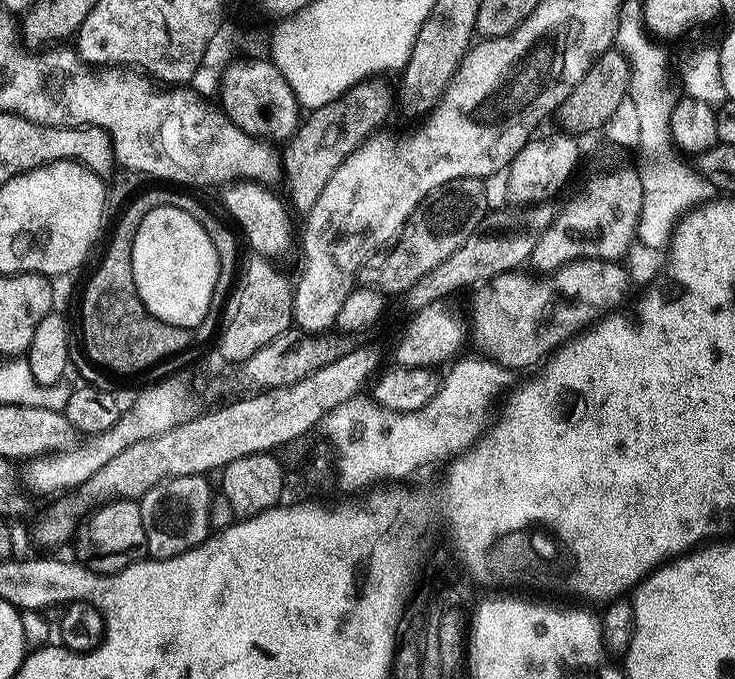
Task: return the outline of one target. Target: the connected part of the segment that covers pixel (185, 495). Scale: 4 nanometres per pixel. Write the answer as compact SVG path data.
M179 476L162 481L140 497L138 503L142 510L142 526L146 530L144 543L151 559L165 560L180 556L208 539L212 528L210 506L214 488L206 481L204 476Z

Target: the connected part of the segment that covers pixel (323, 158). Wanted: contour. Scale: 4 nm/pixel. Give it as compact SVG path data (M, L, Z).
M384 78L361 80L334 102L311 109L291 135L292 142L282 152L282 168L286 178L288 176L291 181L290 188L295 192L301 209L311 208L318 194L322 194L322 186L330 182L330 174L334 174L340 163L351 152L358 150L358 146L373 135L381 127L379 124L391 114L392 88L382 79Z

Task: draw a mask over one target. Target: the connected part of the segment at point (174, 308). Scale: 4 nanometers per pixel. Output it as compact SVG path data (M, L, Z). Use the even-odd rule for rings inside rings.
M158 206L142 218L132 243L132 281L140 303L162 322L170 322L174 326L182 326L193 330L199 329L208 311L214 308L212 299L216 296L216 283L220 280L222 269L218 262L218 250L206 230L186 210L178 210L174 206Z

